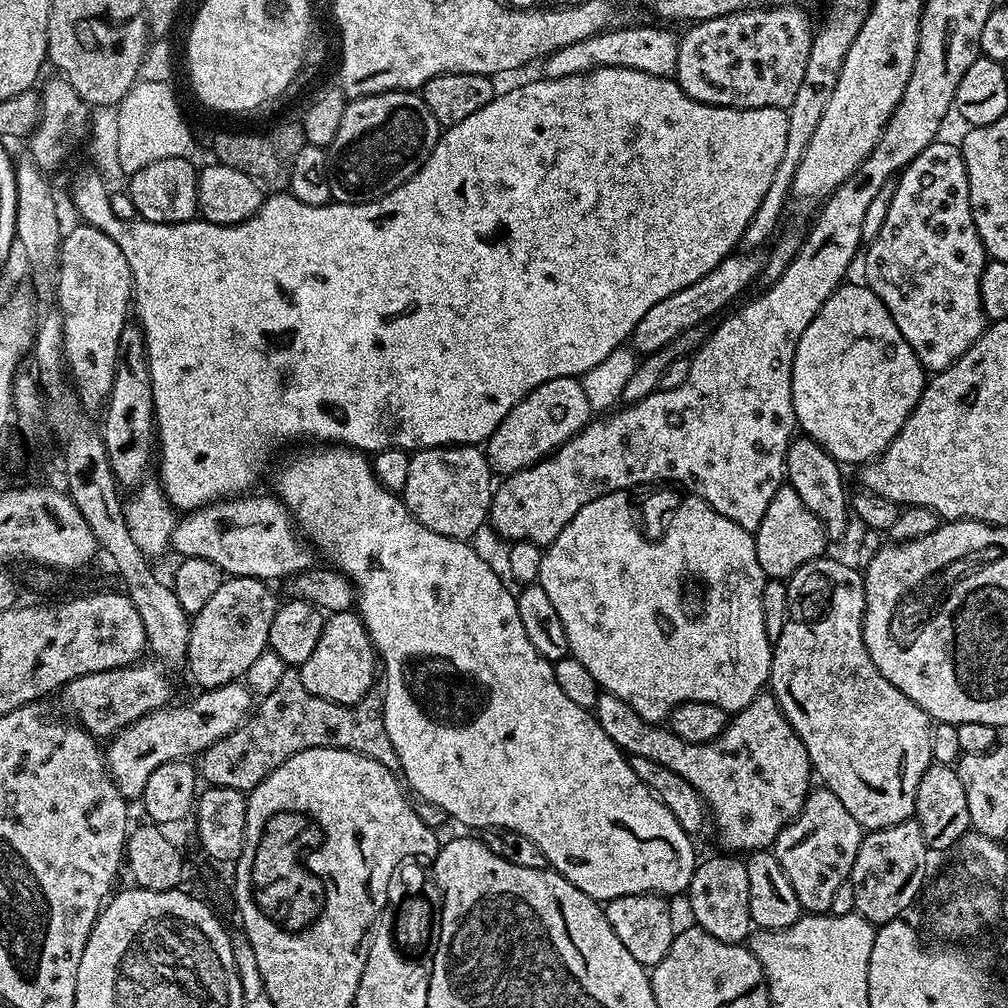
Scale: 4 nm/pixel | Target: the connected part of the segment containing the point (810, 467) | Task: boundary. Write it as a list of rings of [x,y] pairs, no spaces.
[[[803,434],[797,435],[788,448],[786,465],[787,483],[796,491],[798,498],[806,502],[810,510],[824,524],[824,535],[829,541],[839,542],[850,519],[850,496],[844,493],[844,476],[841,465],[818,442]]]

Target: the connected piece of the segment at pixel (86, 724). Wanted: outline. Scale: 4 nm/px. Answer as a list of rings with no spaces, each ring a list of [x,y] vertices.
[[[144,663],[127,664],[74,678],[58,692],[65,710],[69,712],[65,713],[75,718],[91,736],[111,738],[138,718],[159,708],[169,707],[172,684],[168,681],[168,672],[159,663]]]

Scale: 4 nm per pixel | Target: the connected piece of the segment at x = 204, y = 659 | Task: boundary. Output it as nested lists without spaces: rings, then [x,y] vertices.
[[[228,576],[214,590],[210,602],[191,617],[186,669],[201,689],[217,688],[244,678],[268,648],[270,622],[278,607],[269,581],[249,576]]]

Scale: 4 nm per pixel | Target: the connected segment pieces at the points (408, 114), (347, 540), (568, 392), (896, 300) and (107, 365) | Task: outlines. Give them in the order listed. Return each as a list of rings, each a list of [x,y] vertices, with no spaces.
[[[412,90],[379,92],[348,100],[342,126],[328,145],[328,181],[332,200],[370,204],[402,186],[424,165],[440,140],[442,127],[423,95]]]
[[[347,446],[309,448],[312,448],[309,452],[300,452],[293,460],[285,462],[276,480],[275,491],[284,501],[284,507],[288,509],[297,529],[315,545],[318,552],[320,547],[321,554],[329,556],[333,560],[329,561],[356,585],[358,615],[366,626],[382,665],[386,734],[390,734],[390,742],[394,742],[394,750],[398,750],[398,762],[402,762],[403,779],[406,784],[408,780],[409,784],[407,787],[412,787],[426,803],[441,808],[445,817],[464,823],[468,830],[509,828],[518,834],[526,834],[526,838],[530,838],[530,842],[537,844],[538,850],[546,854],[551,871],[565,876],[591,900],[607,902],[643,892],[655,892],[665,898],[672,898],[675,892],[687,893],[698,863],[696,848],[692,845],[693,837],[678,826],[678,818],[674,818],[674,814],[666,810],[666,806],[642,782],[642,778],[634,774],[629,757],[620,751],[610,734],[602,730],[595,715],[566,698],[562,686],[558,686],[558,678],[554,678],[553,661],[538,654],[530,638],[526,638],[522,618],[518,618],[516,596],[500,581],[499,574],[471,548],[468,540],[455,540],[422,526],[422,522],[412,516],[412,511],[397,493],[380,485],[365,453]]]
[[[563,376],[542,382],[522,402],[518,402],[506,414],[506,418],[492,432],[486,441],[486,455],[488,457],[488,466],[496,474],[511,474],[520,472],[523,468],[530,467],[538,460],[543,460],[549,454],[556,451],[561,444],[566,443],[571,436],[581,432],[582,429],[590,423],[590,417],[593,415],[590,402],[586,402],[586,394],[582,390],[579,379],[575,376]]]
[[[943,142],[926,146],[926,150],[922,150],[922,154],[915,156],[899,173],[895,184],[886,222],[882,222],[878,238],[867,245],[868,257],[864,260],[863,279],[890,310],[898,330],[902,330],[902,338],[910,342],[921,364],[929,373],[935,374],[962,358],[962,354],[974,346],[986,327],[986,315],[980,297],[986,251],[976,229],[972,189],[963,151],[957,145],[955,148]]]
[[[83,222],[77,225],[63,233],[60,243],[60,284],[56,288],[56,300],[64,319],[66,368],[74,381],[79,402],[85,409],[100,410],[105,407],[112,389],[122,330],[130,320],[132,265],[116,236],[108,236]]]

